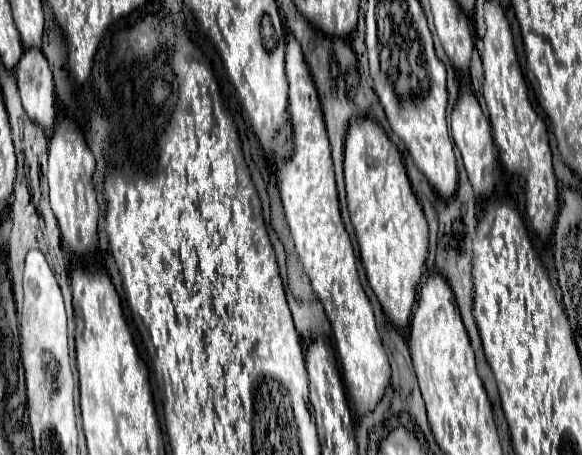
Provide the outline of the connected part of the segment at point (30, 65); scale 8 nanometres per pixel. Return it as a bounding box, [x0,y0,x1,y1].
[17,49,55,131]

